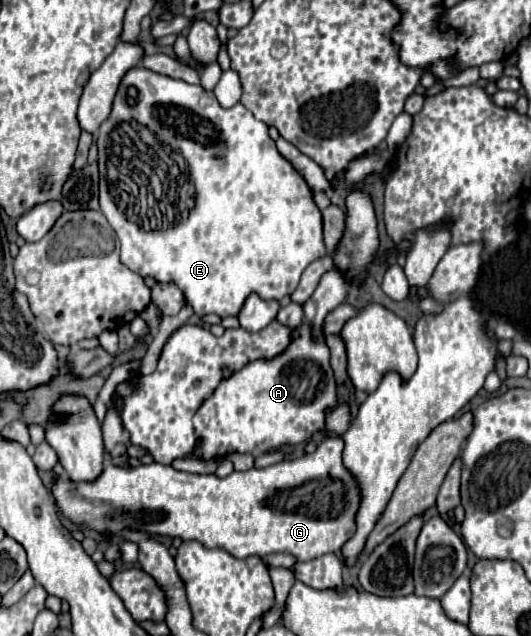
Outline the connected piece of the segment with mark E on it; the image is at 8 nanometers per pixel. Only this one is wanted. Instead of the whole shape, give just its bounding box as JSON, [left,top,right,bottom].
[98,65,326,317]

